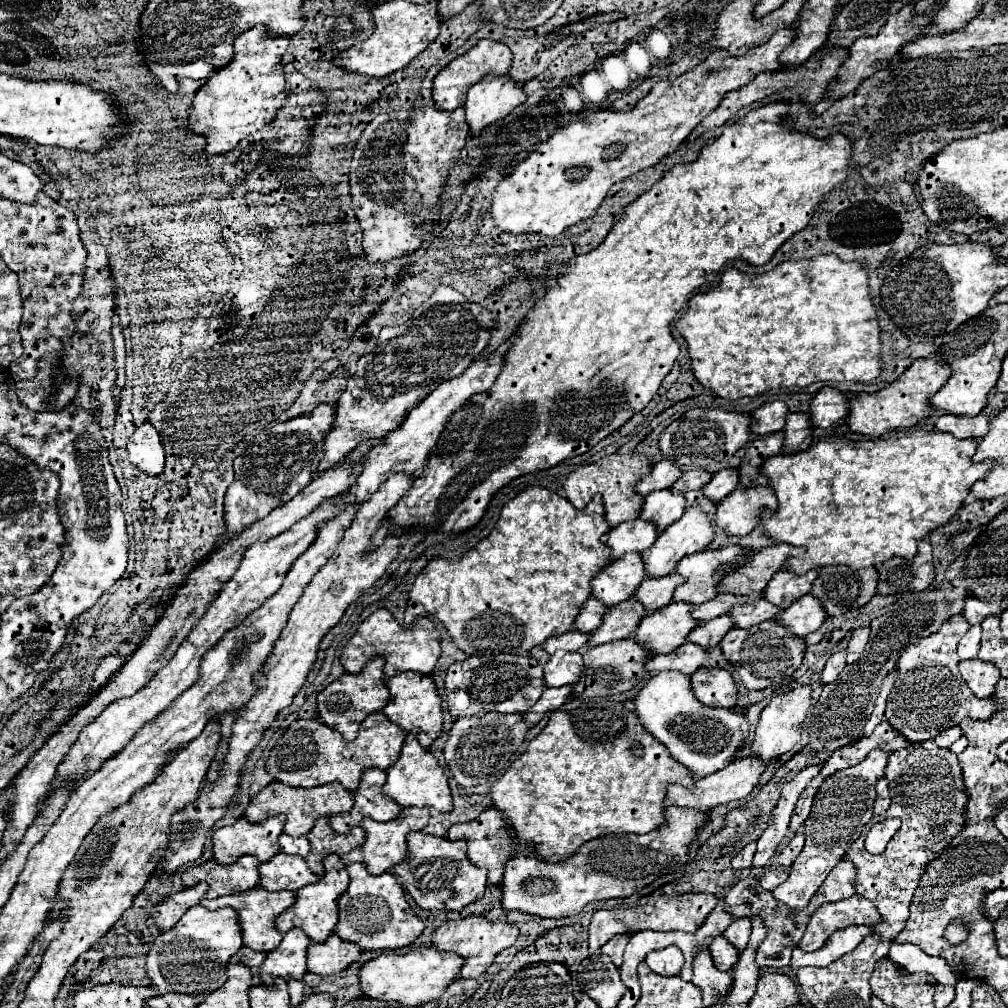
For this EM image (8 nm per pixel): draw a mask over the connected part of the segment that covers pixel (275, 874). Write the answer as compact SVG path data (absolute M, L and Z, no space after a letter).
M278 853L270 861L260 865L260 887L266 891L298 891L304 885L318 883L320 877L314 875L300 855Z

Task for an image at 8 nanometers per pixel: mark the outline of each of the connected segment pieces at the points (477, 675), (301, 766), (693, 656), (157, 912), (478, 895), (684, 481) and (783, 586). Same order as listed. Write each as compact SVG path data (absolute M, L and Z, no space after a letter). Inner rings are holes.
M476 655L454 663L446 673L446 703L454 717L476 715L480 711L526 713L544 691L544 667L530 655Z
M370 715L368 721L370 725L362 727L358 737L348 743L336 729L330 729L320 721L298 719L286 729L280 745L270 751L266 769L276 781L292 787L318 787L336 781L344 789L356 791L364 769L390 769L396 763L406 737L406 731L400 725L388 719L382 721L380 715Z
M684 643L684 647L678 647L672 653L666 655L652 655L646 663L646 669L650 673L658 673L662 669L680 671L684 675L692 675L700 667L704 667L708 661L708 649L696 645L696 643Z
M198 883L192 889L182 889L180 893L170 895L168 899L164 899L162 903L158 903L154 907L154 913L152 913L154 923L162 931L172 929L190 907L200 905L200 901L206 897L206 891L208 891L208 885L206 883Z
M422 831L408 835L408 855L392 871L422 909L462 911L466 905L482 899L486 891L486 871L468 861L466 841L448 841Z
M688 471L672 485L672 491L674 493L686 493L692 489L702 489L710 479L712 479L710 471Z
M788 569L778 571L772 577L772 583L766 587L766 599L782 609L788 609L796 599L812 591L812 583L818 577L818 571L812 569L806 575L796 575Z

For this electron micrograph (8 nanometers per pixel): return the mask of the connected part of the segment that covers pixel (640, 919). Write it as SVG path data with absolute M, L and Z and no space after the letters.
M684 893L684 895L676 895L676 897L662 895L642 907L618 909L618 911L598 910L590 923L590 953L596 953L610 937L614 937L618 933L632 935L642 929L696 931L702 925L702 921L708 917L708 913L716 907L716 903L718 903L716 895L710 895L710 893Z

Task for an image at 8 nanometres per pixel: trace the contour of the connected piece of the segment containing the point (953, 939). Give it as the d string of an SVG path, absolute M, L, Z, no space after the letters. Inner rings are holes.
M960 921L952 923L952 927L948 927L948 931L946 931L946 939L948 939L950 943L960 943L960 941L964 941L966 937L968 937L968 927L966 927L964 923L960 923Z

